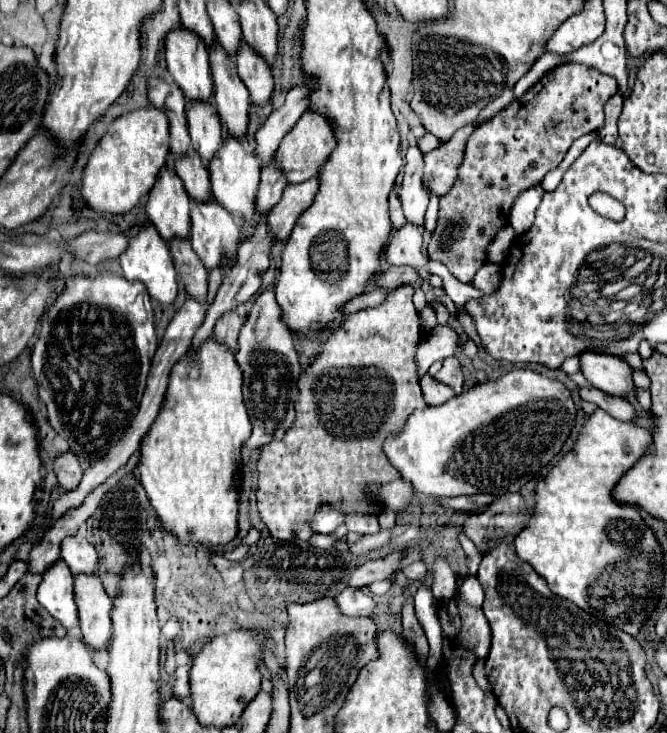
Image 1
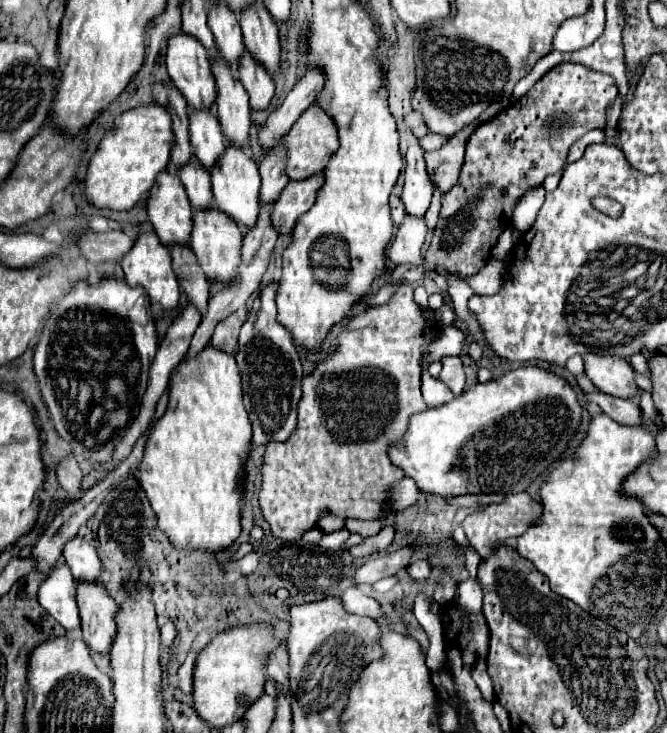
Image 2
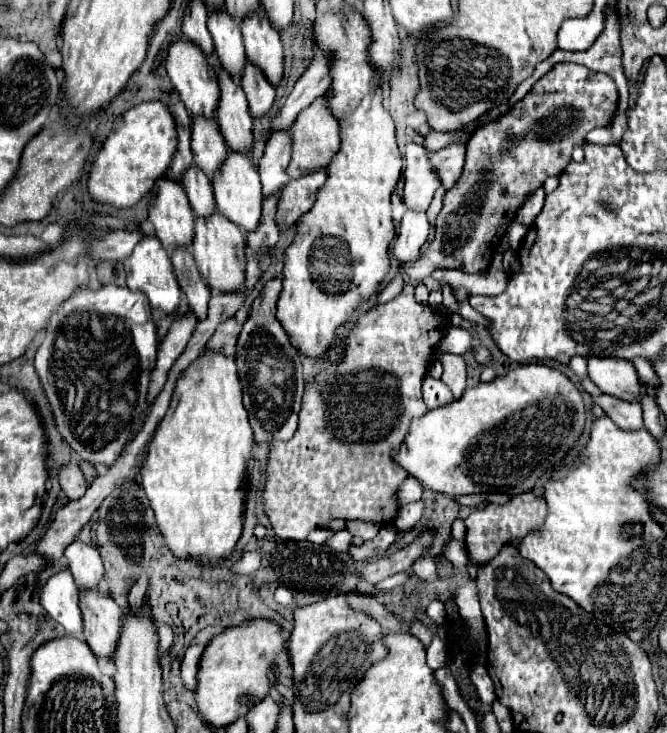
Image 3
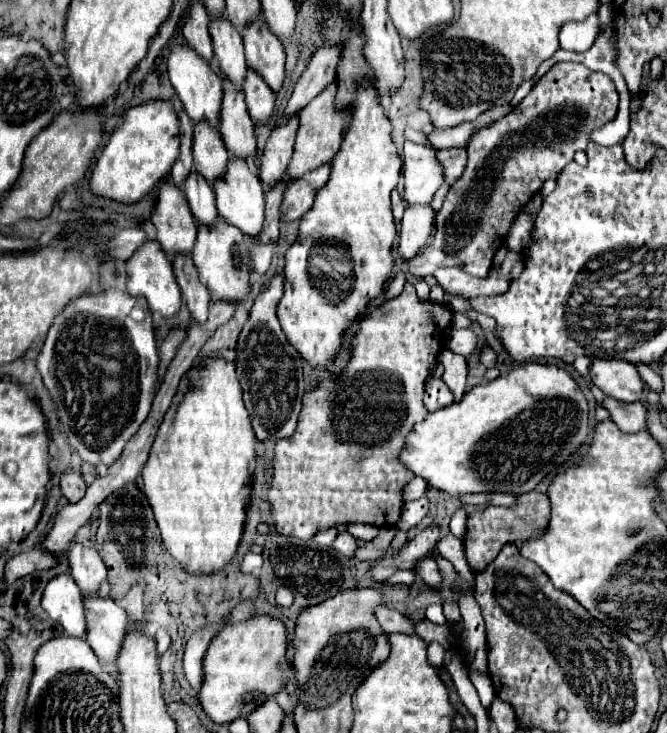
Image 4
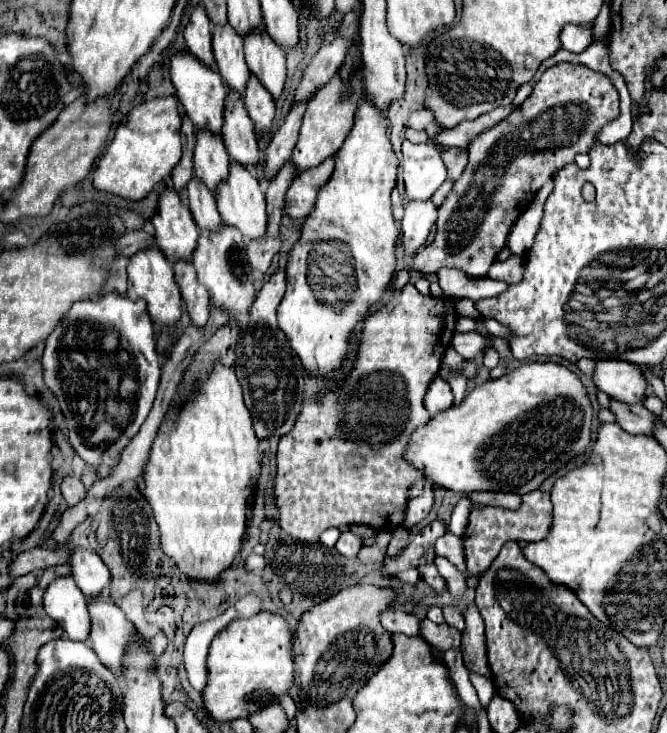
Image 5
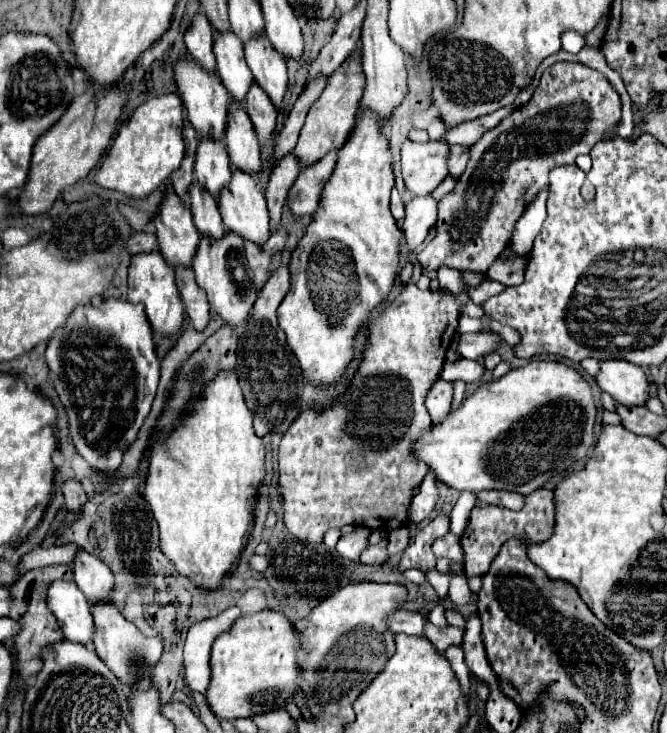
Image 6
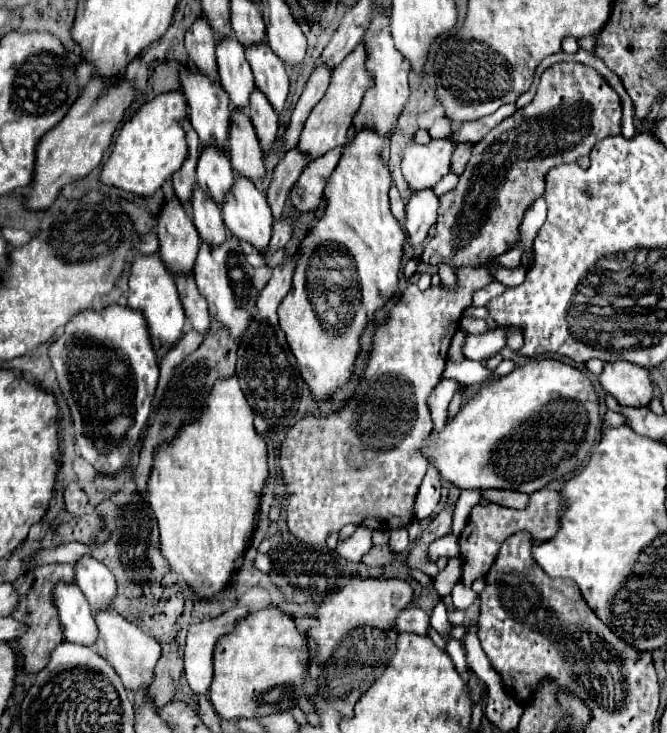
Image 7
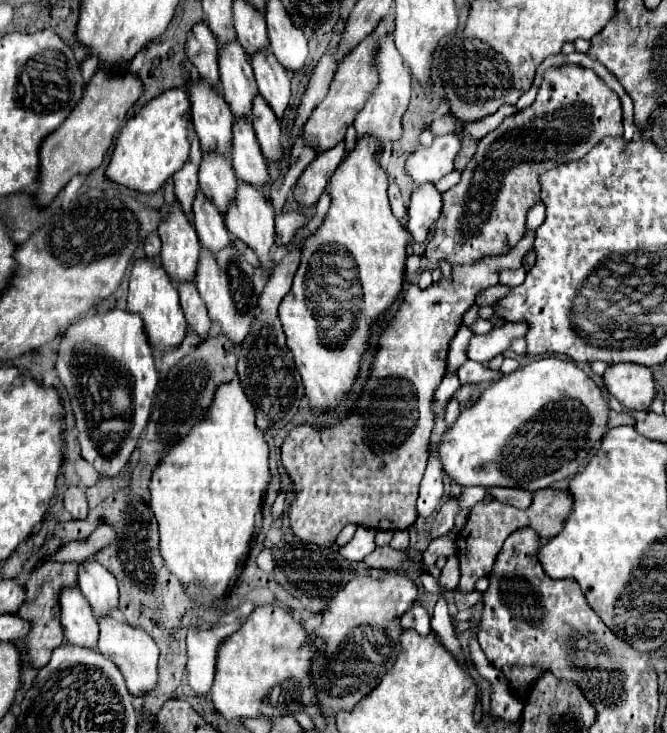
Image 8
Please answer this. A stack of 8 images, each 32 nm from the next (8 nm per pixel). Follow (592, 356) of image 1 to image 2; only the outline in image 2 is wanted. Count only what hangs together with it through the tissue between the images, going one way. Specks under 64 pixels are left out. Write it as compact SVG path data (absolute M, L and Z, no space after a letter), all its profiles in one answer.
M584 356L586 376L592 384L610 396L632 400L638 394L634 380L634 368L628 360L616 360L616 356Z

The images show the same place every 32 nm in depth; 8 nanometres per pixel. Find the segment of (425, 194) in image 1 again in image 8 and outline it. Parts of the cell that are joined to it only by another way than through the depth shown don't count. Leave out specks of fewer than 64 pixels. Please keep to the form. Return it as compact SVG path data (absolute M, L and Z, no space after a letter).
M458 132L446 134L446 136L436 136L430 148L418 146L408 162L406 162L406 172L412 176L414 184L420 186L424 182L438 182L442 176L454 170L456 156L460 154L462 148L462 138Z

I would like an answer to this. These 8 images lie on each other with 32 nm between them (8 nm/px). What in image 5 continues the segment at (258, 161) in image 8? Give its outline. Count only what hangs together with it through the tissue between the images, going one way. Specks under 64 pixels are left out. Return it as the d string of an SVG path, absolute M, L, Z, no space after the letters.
M228 92L228 112L224 112L224 144L230 160L244 166L258 166L258 136L240 96Z

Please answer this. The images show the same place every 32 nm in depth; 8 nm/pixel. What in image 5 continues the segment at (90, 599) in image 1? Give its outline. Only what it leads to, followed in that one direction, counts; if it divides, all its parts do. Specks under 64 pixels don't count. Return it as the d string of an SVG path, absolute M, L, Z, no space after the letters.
M108 598L92 600L90 616L90 644L94 652L98 654L100 662L112 670L116 678L124 678L122 658L128 652L128 642L140 640L140 634L124 616L124 612Z

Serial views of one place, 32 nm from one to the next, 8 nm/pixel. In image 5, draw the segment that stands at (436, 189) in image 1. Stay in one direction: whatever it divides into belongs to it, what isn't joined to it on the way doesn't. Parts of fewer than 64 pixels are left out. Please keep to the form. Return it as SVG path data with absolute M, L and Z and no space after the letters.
M448 148L444 152L444 164L448 168L448 180L454 182L458 176L462 176L466 162L468 162L468 150L464 150L464 148Z

